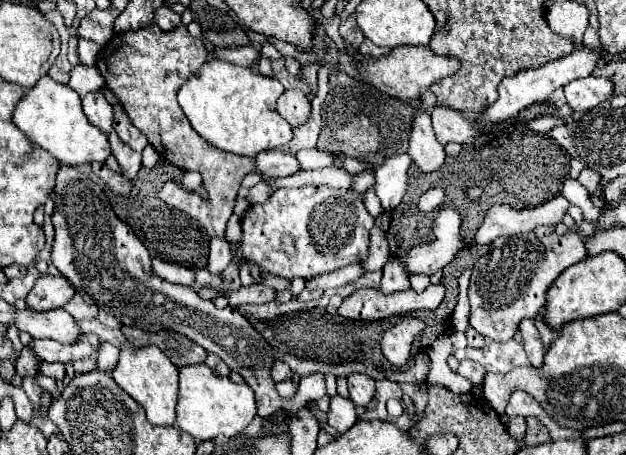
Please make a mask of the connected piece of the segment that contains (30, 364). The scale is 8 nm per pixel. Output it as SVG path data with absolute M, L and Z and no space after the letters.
M24 346L20 356L18 356L18 362L16 362L18 376L32 376L32 378L36 378L40 374L38 368L40 368L40 360L34 356L34 352L28 350L28 346Z

